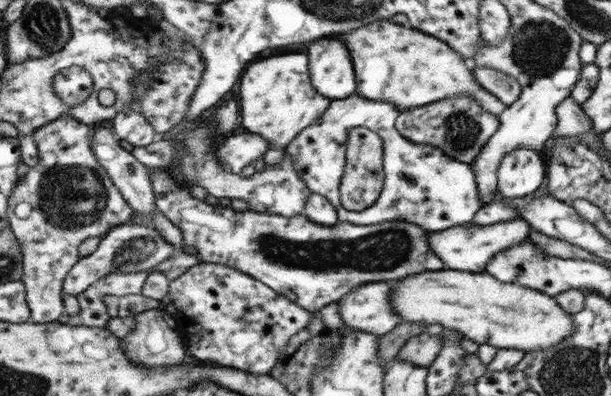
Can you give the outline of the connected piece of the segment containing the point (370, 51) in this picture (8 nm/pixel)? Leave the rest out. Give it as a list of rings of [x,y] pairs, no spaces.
[[[382,20],[351,29],[348,33],[341,31],[334,37],[344,41],[349,54],[354,57],[356,94],[362,99],[394,103],[398,111],[404,111],[442,99],[470,95],[485,111],[496,116],[506,109],[497,96],[486,91],[474,79],[469,63],[449,44],[433,35]]]

